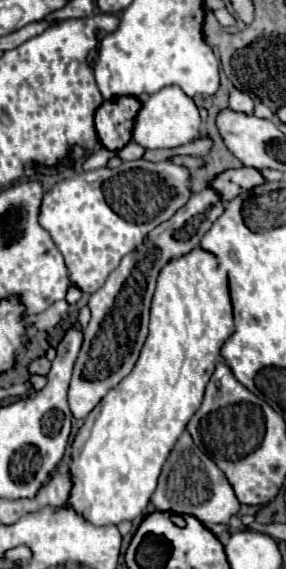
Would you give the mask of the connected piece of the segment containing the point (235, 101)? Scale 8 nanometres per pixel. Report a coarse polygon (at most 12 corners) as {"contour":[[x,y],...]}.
{"contour":[[246,93],[230,95],[230,109],[254,115],[254,103]]}

